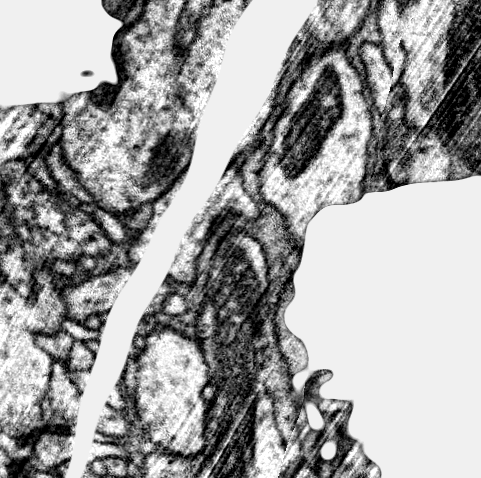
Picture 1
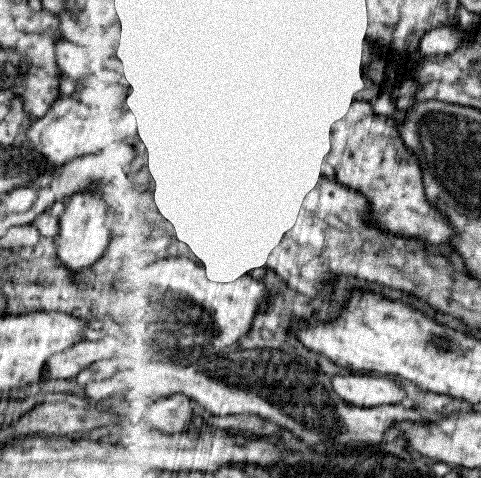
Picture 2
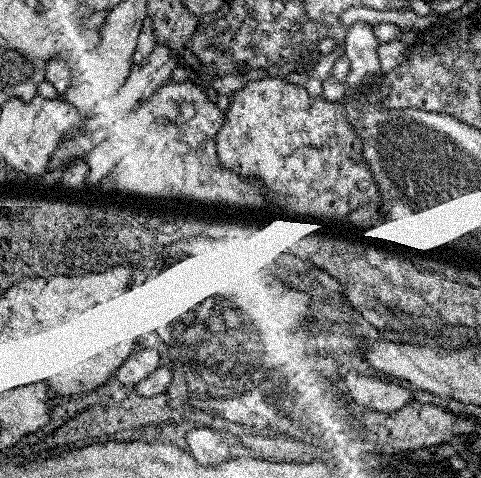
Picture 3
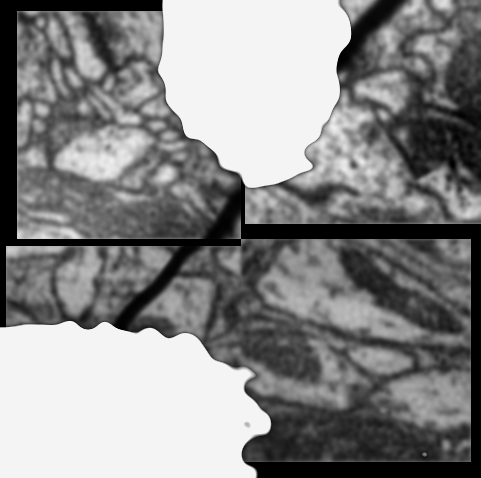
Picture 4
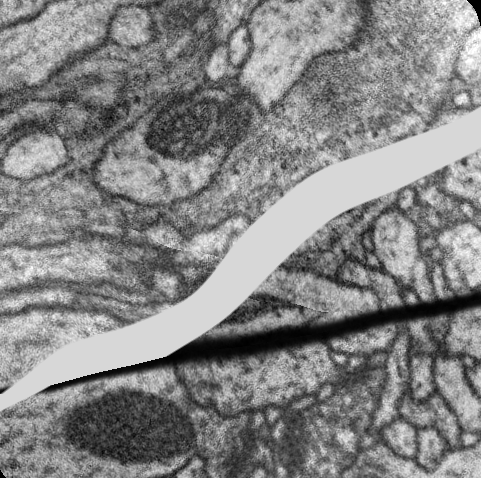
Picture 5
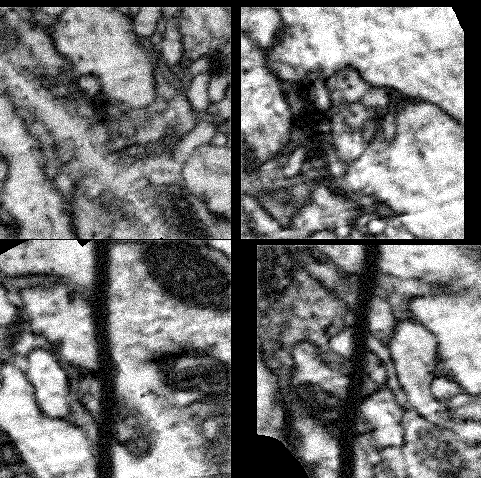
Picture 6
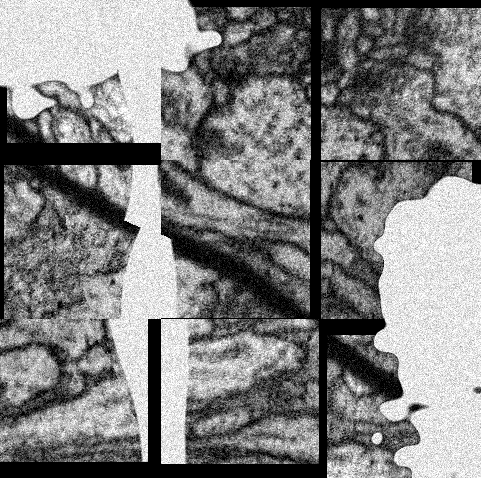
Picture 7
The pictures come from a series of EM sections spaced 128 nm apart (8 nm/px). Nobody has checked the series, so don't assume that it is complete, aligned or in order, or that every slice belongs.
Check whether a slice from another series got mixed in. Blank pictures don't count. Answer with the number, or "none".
none

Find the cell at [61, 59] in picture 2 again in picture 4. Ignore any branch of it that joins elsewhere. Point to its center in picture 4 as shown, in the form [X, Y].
[59, 43]

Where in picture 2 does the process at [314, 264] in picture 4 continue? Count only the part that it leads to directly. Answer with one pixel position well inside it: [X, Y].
[377, 336]

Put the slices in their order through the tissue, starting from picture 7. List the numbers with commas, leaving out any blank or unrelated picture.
7, 5, 3, 2, 4, 1, 6

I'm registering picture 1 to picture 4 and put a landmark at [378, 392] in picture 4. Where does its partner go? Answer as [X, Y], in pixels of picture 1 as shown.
[427, 60]

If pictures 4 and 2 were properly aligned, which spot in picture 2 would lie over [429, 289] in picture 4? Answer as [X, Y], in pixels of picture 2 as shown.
[431, 314]

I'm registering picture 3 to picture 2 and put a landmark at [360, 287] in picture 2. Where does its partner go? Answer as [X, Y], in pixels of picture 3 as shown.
[384, 279]

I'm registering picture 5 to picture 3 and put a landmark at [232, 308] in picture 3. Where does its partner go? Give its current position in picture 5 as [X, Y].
[209, 152]

